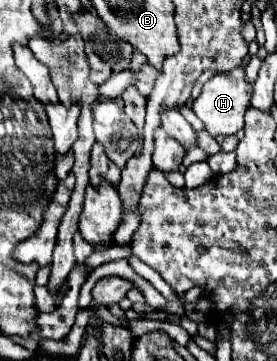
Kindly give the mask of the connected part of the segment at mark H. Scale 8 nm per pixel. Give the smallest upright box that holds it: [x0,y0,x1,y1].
[193,66,253,136]

